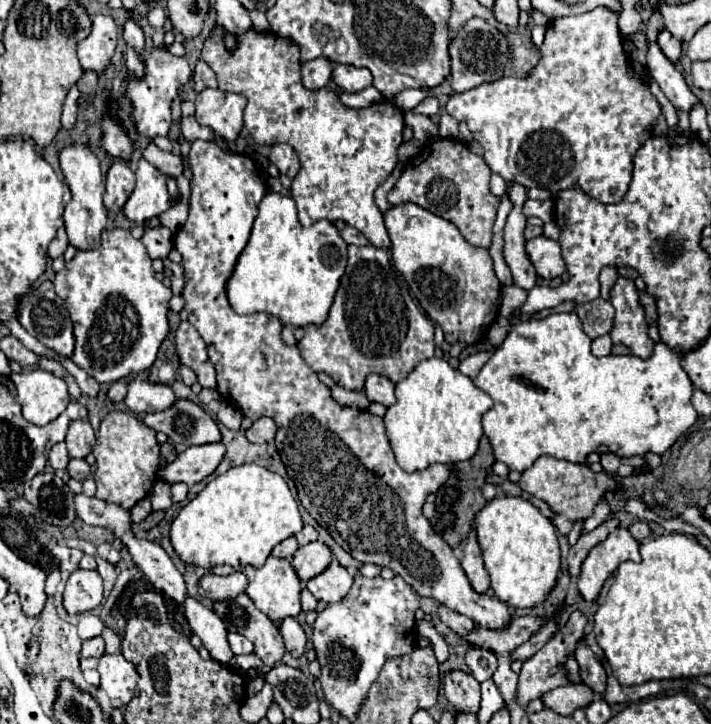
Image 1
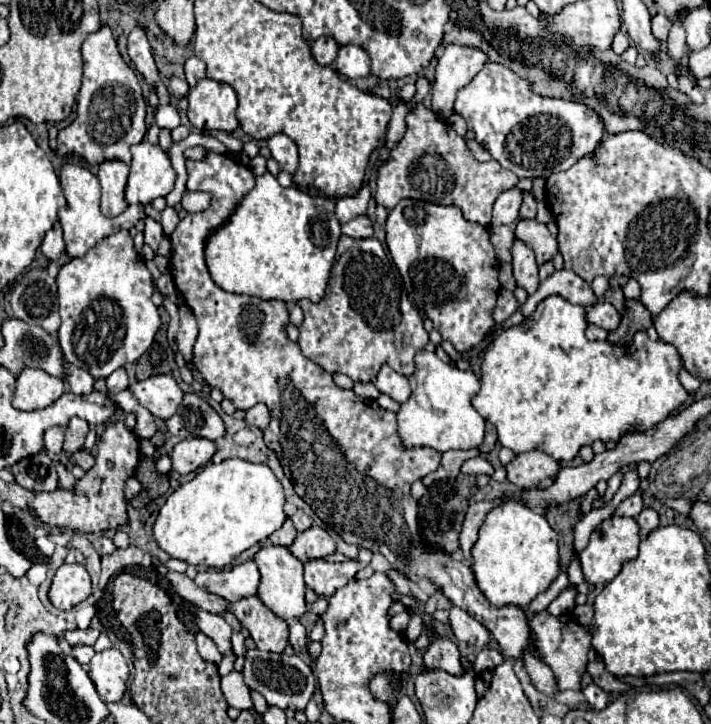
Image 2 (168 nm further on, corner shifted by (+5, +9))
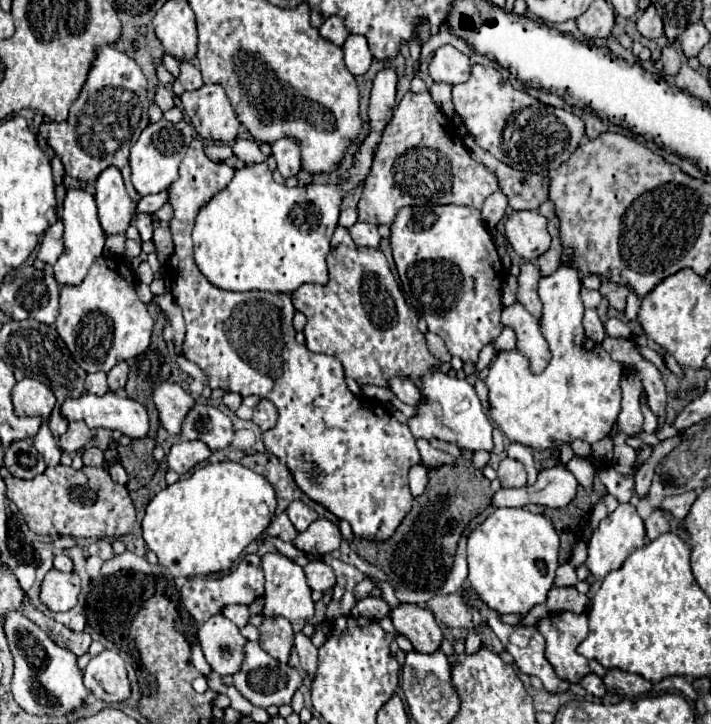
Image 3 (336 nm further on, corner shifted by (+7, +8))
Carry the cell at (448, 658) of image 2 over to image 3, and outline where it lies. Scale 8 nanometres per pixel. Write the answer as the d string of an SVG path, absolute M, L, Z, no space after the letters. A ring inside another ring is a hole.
M400 603L390 609L388 617L392 619L396 633L406 635L416 651L434 653L440 647L442 629L436 625L432 611L422 609L420 605Z

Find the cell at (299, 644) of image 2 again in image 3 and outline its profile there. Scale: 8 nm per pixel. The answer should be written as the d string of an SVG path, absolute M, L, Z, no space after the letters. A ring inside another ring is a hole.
M296 631L294 645L296 645L296 649L298 649L302 669L308 673L310 679L314 679L314 675L316 675L316 667L318 667L318 649L312 645L310 637L302 635L302 631Z

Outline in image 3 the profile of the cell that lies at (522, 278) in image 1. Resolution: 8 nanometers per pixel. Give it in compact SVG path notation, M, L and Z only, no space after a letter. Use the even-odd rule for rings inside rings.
M524 263L520 267L518 277L518 301L530 311L532 317L540 319L542 303L538 299L538 281L540 281L540 269L534 263Z

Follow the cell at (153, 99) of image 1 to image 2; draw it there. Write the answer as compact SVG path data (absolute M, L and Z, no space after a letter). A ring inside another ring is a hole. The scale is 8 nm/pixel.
M170 104L160 106L160 108L158 108L158 112L156 112L156 124L158 124L160 128L168 128L168 130L172 130L172 128L180 126L178 110L176 110L174 106L170 106Z

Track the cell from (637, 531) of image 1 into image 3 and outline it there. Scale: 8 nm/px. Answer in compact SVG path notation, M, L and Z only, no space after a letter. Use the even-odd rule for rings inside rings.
M656 509L656 511L644 521L644 525L646 525L646 535L648 535L648 539L656 539L656 537L660 537L662 533L668 533L668 531L670 531L670 523L668 523L668 519L664 517L664 513L662 513L660 509Z

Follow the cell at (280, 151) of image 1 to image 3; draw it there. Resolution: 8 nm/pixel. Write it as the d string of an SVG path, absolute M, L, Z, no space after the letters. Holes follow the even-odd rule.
M284 137L284 139L278 139L276 143L272 143L272 155L276 157L278 171L282 173L284 179L288 179L300 171L300 149L294 139Z

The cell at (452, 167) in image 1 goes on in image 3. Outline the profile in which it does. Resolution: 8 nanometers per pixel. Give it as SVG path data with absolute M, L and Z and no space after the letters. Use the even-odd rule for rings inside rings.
M408 91L398 103L376 149L372 171L364 181L362 197L358 201L358 221L392 225L402 207L436 207L454 203L480 209L484 199L496 189L496 177L468 155L456 125L432 101L430 91Z

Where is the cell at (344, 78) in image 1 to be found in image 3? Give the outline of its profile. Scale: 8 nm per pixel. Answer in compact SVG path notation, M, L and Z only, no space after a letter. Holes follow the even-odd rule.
M348 35L344 49L344 61L352 75L364 75L372 63L372 53L364 35Z

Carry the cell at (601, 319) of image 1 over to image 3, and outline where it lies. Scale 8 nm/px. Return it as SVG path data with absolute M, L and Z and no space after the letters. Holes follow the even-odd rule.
M614 317L614 319L608 319L606 323L604 323L604 329L606 329L606 335L610 335L610 337L622 337L622 339L632 339L632 327L626 323L626 321L622 321L622 319L618 319L618 317Z

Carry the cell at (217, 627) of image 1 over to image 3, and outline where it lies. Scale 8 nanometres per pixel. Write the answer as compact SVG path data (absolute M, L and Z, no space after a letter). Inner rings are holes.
M224 615L210 617L198 629L198 641L206 661L218 675L234 675L244 661L244 645L240 629Z

